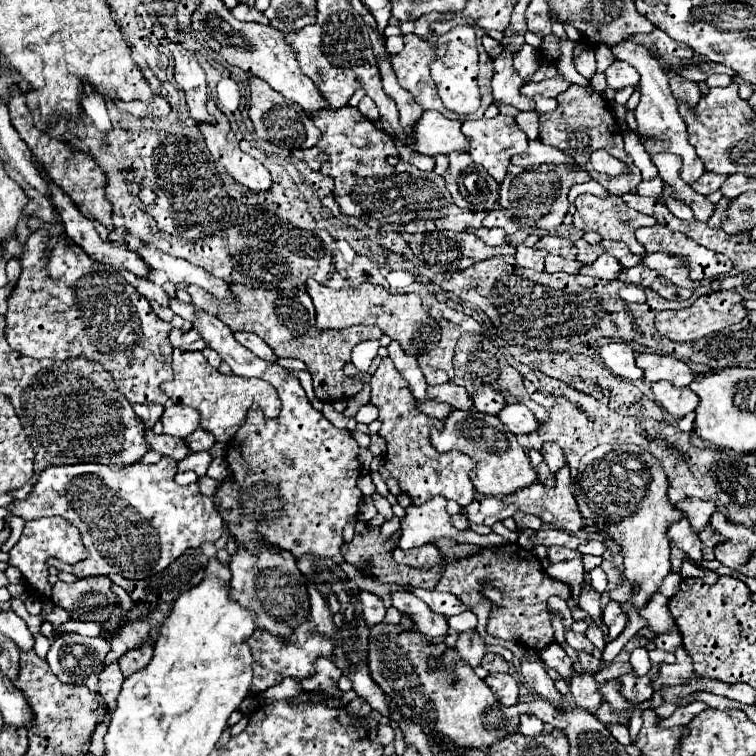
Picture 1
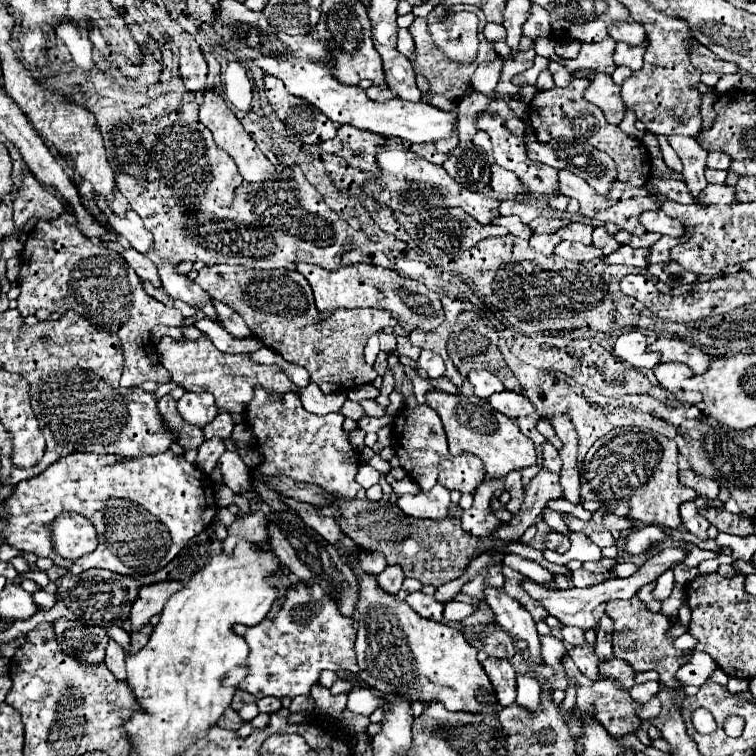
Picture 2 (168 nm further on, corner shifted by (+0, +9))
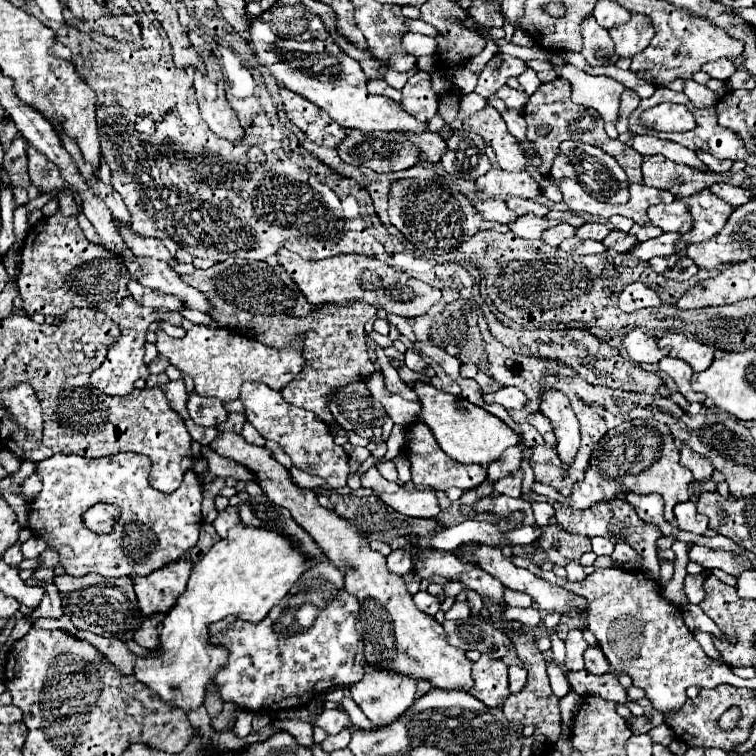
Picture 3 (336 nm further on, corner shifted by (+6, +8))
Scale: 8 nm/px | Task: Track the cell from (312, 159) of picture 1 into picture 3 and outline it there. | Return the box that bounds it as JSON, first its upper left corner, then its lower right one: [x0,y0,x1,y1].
[339,130,421,174]

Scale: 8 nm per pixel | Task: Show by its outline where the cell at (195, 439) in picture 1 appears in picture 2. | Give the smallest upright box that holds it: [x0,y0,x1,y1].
[203,413,233,439]

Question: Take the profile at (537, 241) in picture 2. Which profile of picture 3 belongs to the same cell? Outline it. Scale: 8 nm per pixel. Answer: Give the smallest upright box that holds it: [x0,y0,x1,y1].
[543,224,577,246]

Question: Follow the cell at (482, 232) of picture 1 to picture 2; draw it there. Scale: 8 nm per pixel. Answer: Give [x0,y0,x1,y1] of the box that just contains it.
[491,217,531,239]

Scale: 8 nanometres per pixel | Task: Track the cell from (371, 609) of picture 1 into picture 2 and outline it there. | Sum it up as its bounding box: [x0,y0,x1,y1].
[377,565,403,595]

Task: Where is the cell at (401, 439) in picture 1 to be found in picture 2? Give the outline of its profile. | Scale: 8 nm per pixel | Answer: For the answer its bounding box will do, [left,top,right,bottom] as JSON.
[387,353,485,493]

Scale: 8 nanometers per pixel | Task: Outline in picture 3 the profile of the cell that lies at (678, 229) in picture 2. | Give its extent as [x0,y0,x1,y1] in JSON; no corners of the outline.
[649,202,693,234]

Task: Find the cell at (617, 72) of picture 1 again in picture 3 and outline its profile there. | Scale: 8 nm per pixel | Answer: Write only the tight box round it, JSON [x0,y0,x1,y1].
[609,12,655,58]

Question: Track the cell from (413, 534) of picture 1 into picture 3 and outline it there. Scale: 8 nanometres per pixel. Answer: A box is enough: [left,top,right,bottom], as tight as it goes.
[379,486,441,518]

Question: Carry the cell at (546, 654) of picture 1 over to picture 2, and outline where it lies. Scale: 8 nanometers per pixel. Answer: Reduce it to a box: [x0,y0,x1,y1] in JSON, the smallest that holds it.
[563,653,641,737]

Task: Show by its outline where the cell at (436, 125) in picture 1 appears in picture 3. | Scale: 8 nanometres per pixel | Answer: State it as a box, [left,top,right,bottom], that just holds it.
[251,18,427,132]

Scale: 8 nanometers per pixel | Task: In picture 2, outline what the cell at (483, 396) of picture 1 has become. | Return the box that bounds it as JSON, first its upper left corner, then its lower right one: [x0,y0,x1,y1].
[467,371,505,399]

